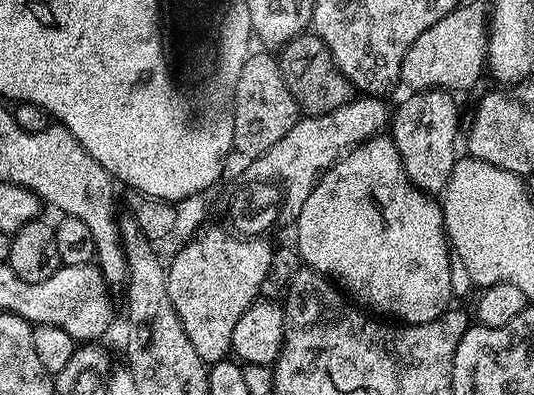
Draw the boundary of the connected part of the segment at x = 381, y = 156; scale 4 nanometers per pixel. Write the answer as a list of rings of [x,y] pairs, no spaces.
[[[389,136],[367,138],[354,148],[347,149],[325,170],[312,187],[308,199],[304,199],[296,228],[299,258],[309,268],[345,290],[359,306],[391,313],[394,316],[391,318],[408,325],[423,325],[451,308],[452,250],[446,239],[441,204],[410,182],[398,149]]]

